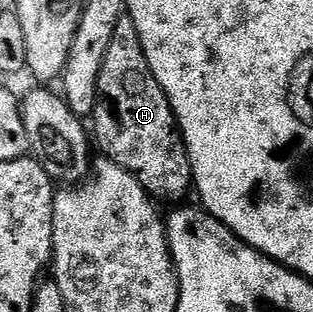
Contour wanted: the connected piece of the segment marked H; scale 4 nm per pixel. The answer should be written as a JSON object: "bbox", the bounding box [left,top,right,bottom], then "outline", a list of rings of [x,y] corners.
{"bbox":[97,16,193,199],"outline":[[[122,16],[115,28],[115,36],[111,36],[111,48],[107,48],[103,68],[97,77],[97,93],[100,101],[109,105],[121,129],[118,134],[106,136],[104,153],[131,172],[154,199],[181,198],[188,190],[190,193],[193,169],[189,153],[185,151],[184,141],[177,140],[173,146],[169,139],[175,134],[173,110],[159,80],[155,80],[153,69],[147,64],[139,32],[127,16]]]}

